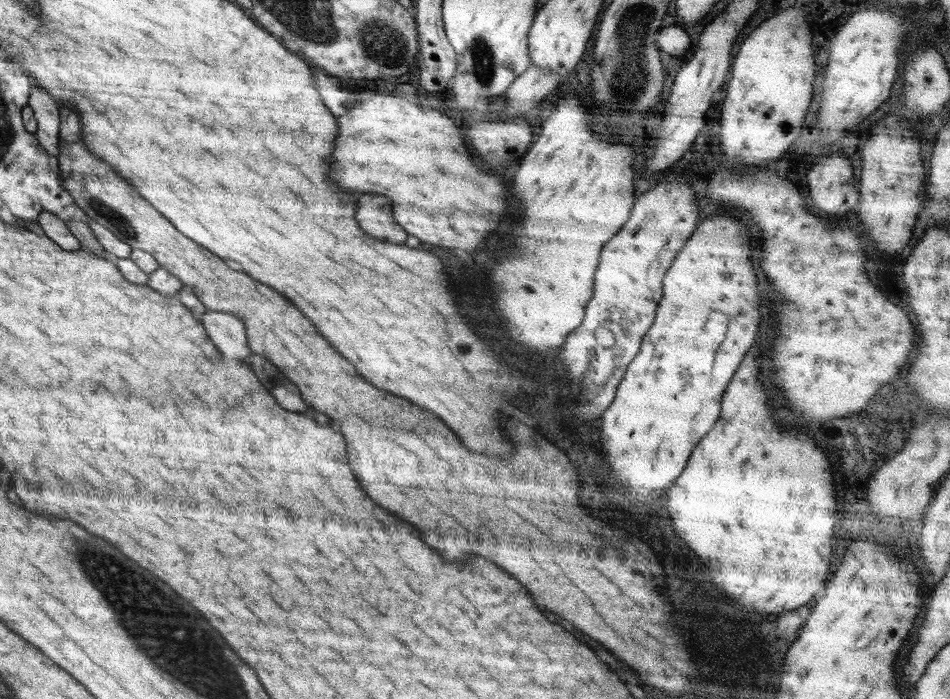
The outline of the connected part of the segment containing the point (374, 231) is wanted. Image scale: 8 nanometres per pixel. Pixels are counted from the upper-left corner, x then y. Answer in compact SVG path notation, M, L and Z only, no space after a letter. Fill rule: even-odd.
M364 194L356 204L356 222L360 224L362 232L366 232L370 238L374 236L374 238L378 238L382 242L402 244L406 240L406 236L408 236L394 222L386 196Z

